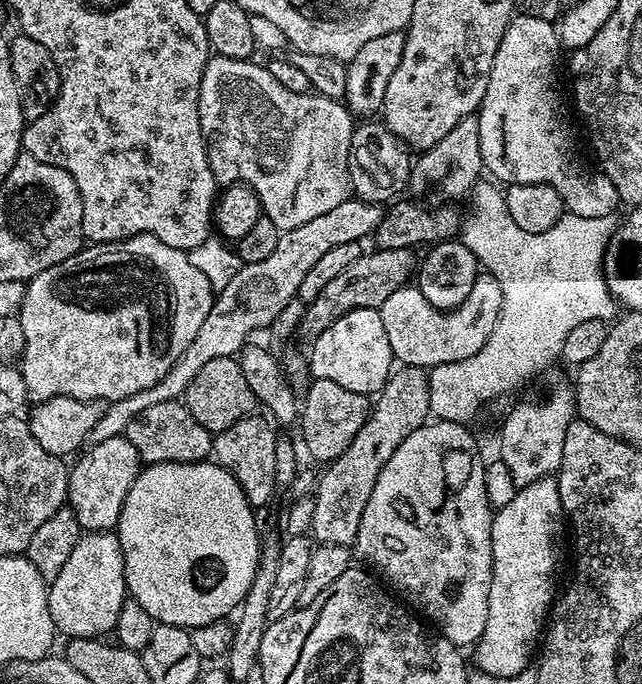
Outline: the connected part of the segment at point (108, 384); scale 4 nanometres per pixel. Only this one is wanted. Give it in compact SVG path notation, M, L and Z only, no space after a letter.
M131 236L109 244L89 243L87 246L81 247L79 252L66 258L66 262L58 262L58 266L50 266L50 270L42 270L42 274L27 281L22 306L18 313L22 322L22 334L26 334L26 346L23 356L18 361L18 367L26 382L28 400L39 402L59 396L69 396L79 400L111 402L154 386L178 362L178 358L186 350L186 346L190 346L194 342L194 334L198 334L198 329L202 327L202 321L206 319L206 314L210 314L213 299L214 289L206 275L202 274L201 270L198 270L190 262L188 253L178 250L174 246L166 246L166 242L153 236Z

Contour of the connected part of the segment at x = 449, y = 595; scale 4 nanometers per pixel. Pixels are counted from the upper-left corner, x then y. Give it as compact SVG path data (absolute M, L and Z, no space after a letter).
M453 420L429 422L423 424L418 430L414 430L414 434L410 434L410 438L406 438L406 442L402 442L402 446L398 446L398 450L394 450L390 462L386 462L386 466L382 466L382 472L378 474L378 482L374 482L374 490L370 490L370 502L366 502L366 510L362 510L362 522L358 522L358 534L354 545L355 555L357 557L360 555L365 560L365 562L363 561L365 565L373 564L373 566L368 566L379 573L383 583L393 593L401 592L404 595L405 601L403 600L403 603L405 605L415 609L425 621L433 620L440 627L438 629L439 635L444 636L451 644L457 646L475 645L480 635L486 630L486 618L490 606L490 582L492 581L492 518L494 509L492 503L486 498L484 464L476 457L476 440L466 429L464 424L456 424Z

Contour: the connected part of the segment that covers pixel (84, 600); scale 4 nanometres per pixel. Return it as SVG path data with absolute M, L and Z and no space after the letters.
M115 531L89 532L81 535L62 574L48 584L48 605L57 633L65 637L104 638L115 629L118 610L126 599L124 555Z

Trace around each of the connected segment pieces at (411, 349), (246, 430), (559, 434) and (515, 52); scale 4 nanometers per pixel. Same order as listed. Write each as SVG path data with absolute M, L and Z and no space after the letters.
M487 274L476 277L474 290L470 290L466 302L462 305L464 328L460 325L459 311L430 306L430 302L422 298L419 288L415 286L394 290L394 294L390 294L390 298L386 298L386 302L382 302L382 306L378 309L393 357L401 365L425 370L449 364L462 356L474 358L474 354L478 354L478 350L486 346L501 310L502 286L498 278Z
M259 414L242 417L238 422L234 422L234 426L226 426L226 430L215 433L212 438L211 459L236 479L238 486L242 486L242 494L246 494L246 498L256 510L268 503L275 490L278 490L274 478L274 446L277 439L278 433Z
M556 380L548 392L544 404L520 404L504 420L500 428L500 452L498 458L506 462L510 478L517 488L530 482L538 482L543 476L559 473L562 462L562 446L566 443L566 426L576 416L576 398L571 383Z
M523 14L513 15L510 26L506 30L506 34L502 34L502 42L498 46L498 50L492 59L492 69L488 75L488 85L486 86L486 94L482 98L478 111L475 113L478 122L478 146L482 146L482 162L484 163L487 175L493 181L499 182L501 185L510 184L545 184L546 186L554 186L554 190L558 190L558 194L562 198L565 209L571 215L578 218L606 218L615 213L616 207L621 207L622 201L618 190L614 190L614 182L610 182L610 178L606 178L606 174L599 170L594 170L584 161L584 156L580 153L580 144L576 141L576 132L572 129L572 120L568 117L568 108L564 105L564 96L560 93L560 72L556 69L556 63L560 60L562 49L560 46L560 37L558 28L553 21L543 20L542 18L534 18Z

